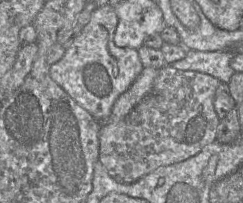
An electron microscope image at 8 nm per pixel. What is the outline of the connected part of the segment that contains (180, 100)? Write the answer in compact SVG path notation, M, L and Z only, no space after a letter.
M166 65L165 67L161 68L154 80L151 91L138 103L137 106L135 106L118 122L101 124L99 129L99 161L104 165L108 174L119 183L133 183L159 167L182 162L196 155L204 146L214 142L217 138L217 127L220 121L217 113L215 112L214 98L216 90L220 84L221 82L217 78L206 73L197 71L183 71L173 68L171 65Z

